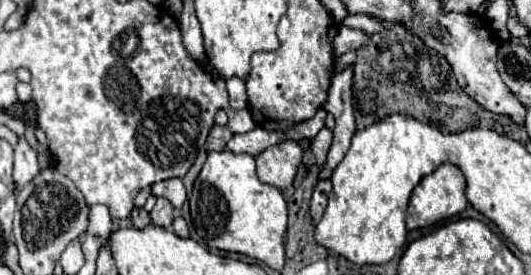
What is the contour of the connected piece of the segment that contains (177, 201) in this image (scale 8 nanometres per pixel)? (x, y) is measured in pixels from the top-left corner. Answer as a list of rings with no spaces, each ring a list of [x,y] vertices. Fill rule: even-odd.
[[[169,178],[163,182],[157,182],[153,186],[153,196],[165,196],[177,210],[181,210],[183,202],[187,200],[185,196],[185,186],[181,182],[181,178]]]

